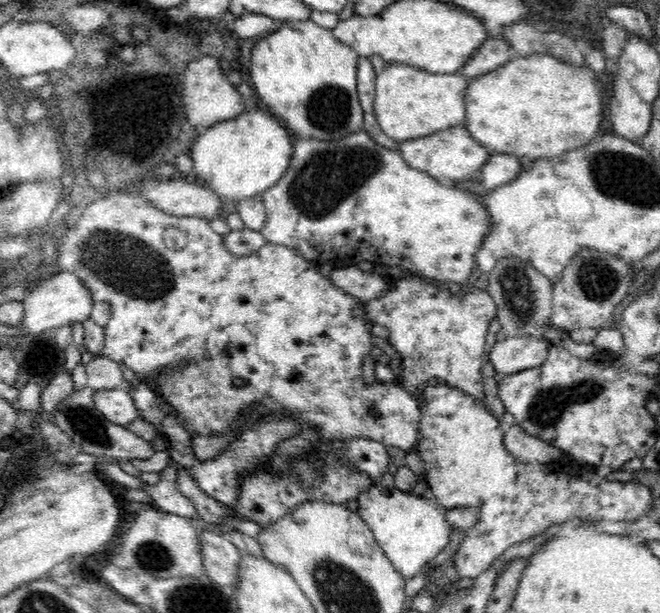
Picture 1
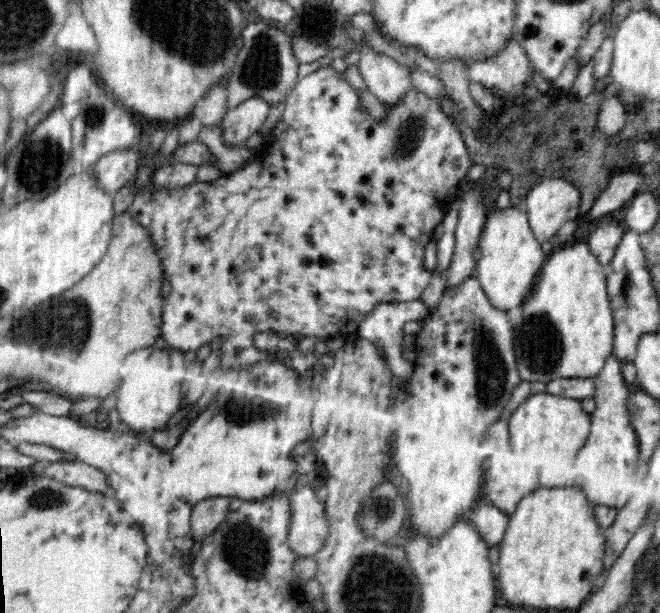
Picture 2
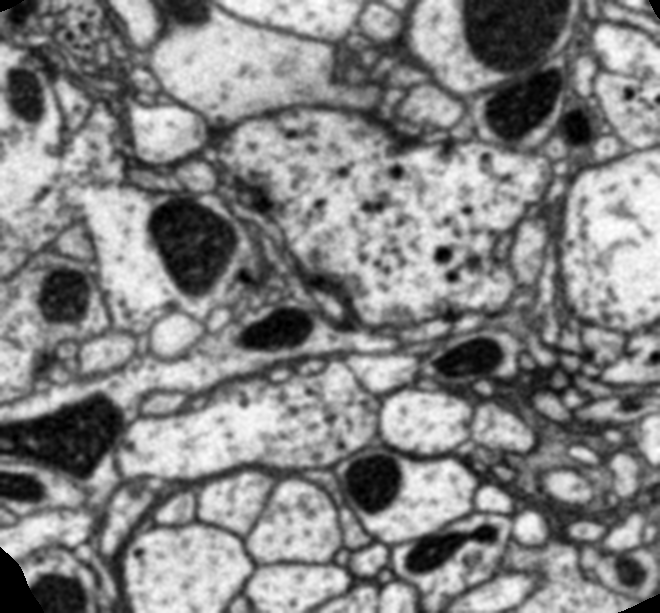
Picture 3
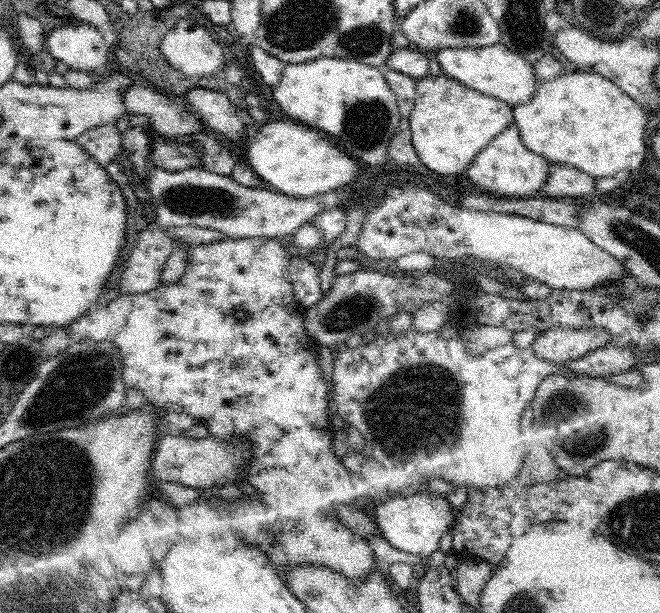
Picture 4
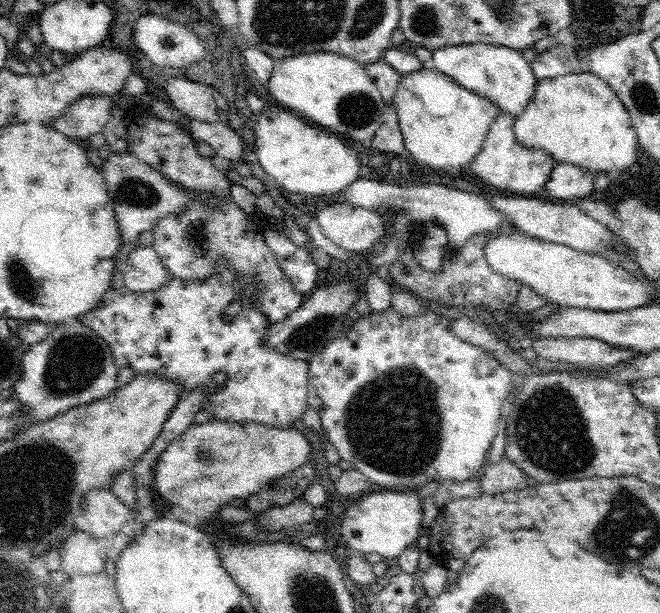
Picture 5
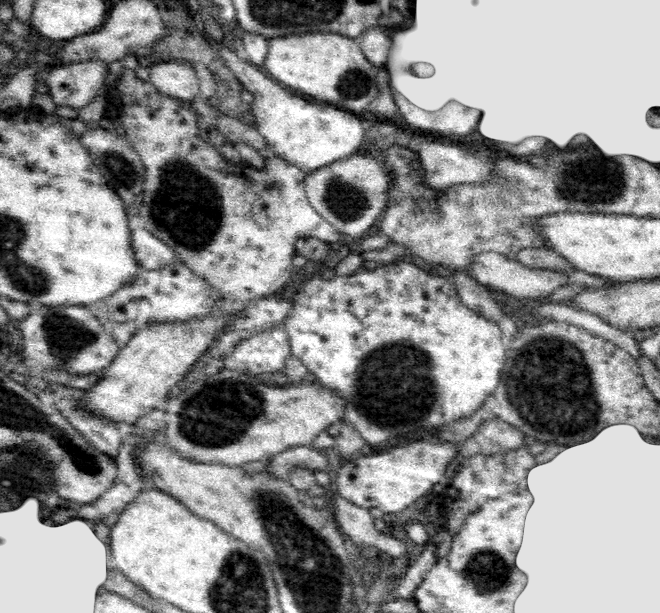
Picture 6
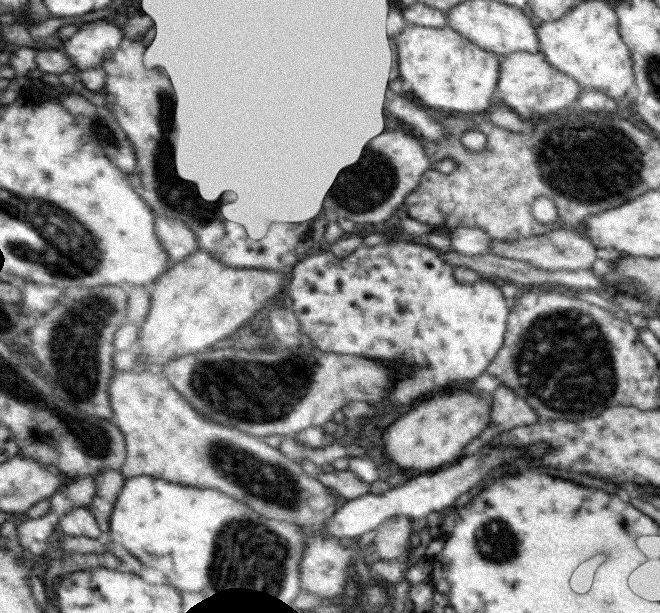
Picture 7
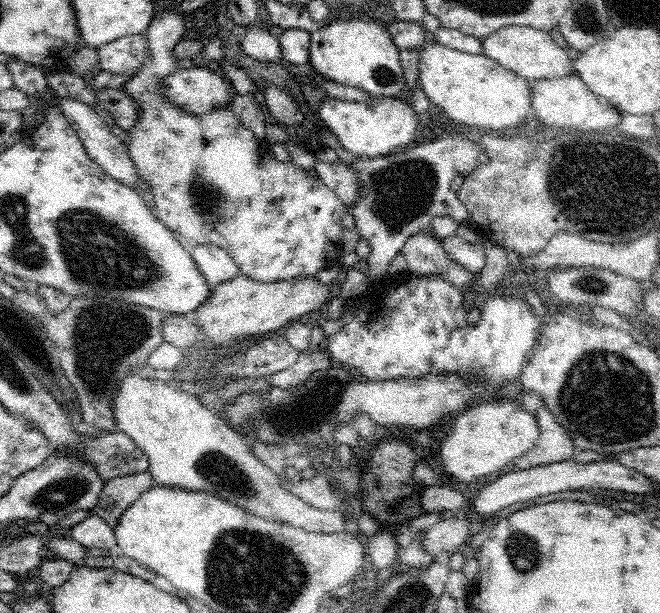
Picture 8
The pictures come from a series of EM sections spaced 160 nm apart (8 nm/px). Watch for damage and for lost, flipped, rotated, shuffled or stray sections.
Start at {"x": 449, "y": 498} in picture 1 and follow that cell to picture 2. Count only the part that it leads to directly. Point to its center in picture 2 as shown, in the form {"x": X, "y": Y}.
{"x": 243, "y": 445}

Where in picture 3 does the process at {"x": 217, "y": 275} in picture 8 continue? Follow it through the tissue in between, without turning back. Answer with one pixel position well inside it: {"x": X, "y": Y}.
{"x": 525, "y": 256}

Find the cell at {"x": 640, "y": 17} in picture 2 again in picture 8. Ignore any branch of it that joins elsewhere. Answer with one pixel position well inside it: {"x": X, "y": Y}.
{"x": 107, "y": 10}

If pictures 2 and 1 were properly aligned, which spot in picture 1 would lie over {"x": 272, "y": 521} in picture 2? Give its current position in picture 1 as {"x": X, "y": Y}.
{"x": 530, "y": 376}

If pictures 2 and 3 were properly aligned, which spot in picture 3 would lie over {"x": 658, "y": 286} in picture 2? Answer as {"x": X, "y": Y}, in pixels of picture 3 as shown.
{"x": 480, "y": 564}

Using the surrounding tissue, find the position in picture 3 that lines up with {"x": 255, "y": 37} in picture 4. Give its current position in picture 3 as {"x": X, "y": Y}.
{"x": 512, "y": 523}

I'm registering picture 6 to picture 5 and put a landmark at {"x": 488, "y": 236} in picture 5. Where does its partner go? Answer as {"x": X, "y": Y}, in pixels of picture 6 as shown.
{"x": 480, "y": 205}

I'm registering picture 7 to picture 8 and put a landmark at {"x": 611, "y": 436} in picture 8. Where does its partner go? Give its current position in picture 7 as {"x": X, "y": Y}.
{"x": 577, "y": 398}

